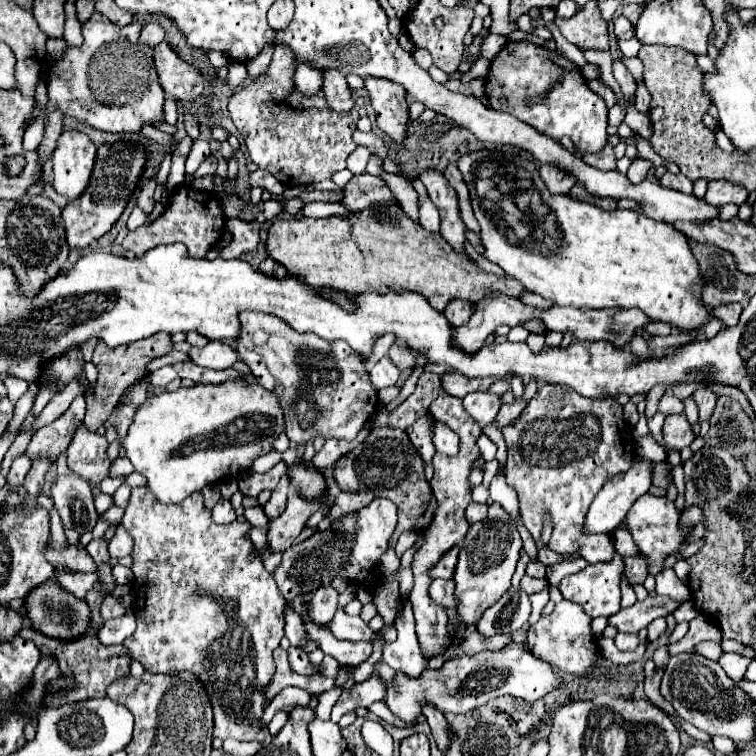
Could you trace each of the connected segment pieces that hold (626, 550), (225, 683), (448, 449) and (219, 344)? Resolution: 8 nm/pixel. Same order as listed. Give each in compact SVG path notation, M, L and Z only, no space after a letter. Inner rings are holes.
M620 528L615 529L615 531L609 534L610 540L614 545L614 548L623 555L623 557L631 557L638 555L641 557L641 551L639 547L636 546L632 535L628 530L622 530Z
M133 487L121 525L135 541L131 571L135 575L137 629L123 641L129 655L151 675L179 675L181 671L191 671L209 695L215 717L213 735L223 741L229 737L237 741L257 741L261 747L267 747L273 735L267 725L261 725L261 717L267 705L265 689L275 675L273 651L283 639L285 599L279 595L273 575L255 555L255 547L249 539L251 523L233 521L231 525L217 525L211 517L211 509L203 505L201 493L189 495L181 503L165 505L151 495L149 487Z
M435 423L433 445L435 445L437 453L457 455L459 453L459 435L455 431L451 431L445 423Z
M209 341L203 349L193 347L189 351L189 357L193 363L209 369L229 369L239 359L235 347L223 341Z

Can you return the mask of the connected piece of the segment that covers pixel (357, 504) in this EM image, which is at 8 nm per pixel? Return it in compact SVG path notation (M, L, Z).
M341 491L335 499L335 505L347 513L347 511L355 511L355 509L361 509L365 507L367 503L371 503L373 495L371 493L347 493L347 491Z

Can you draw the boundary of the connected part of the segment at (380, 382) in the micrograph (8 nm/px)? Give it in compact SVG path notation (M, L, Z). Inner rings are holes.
M383 357L377 365L373 365L369 375L371 375L371 383L375 389L385 389L385 387L391 387L397 383L399 369L391 363L389 357Z

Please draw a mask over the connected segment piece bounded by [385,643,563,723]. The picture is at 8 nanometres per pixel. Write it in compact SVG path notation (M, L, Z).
M509 643L501 651L481 651L477 655L461 655L447 659L441 667L427 667L419 677L409 677L403 671L397 671L393 681L385 687L385 701L393 715L405 723L415 721L423 715L423 705L433 705L441 713L467 713L481 707L493 697L513 695L525 701L537 701L547 695L551 689L561 685L561 675L547 663L535 659L525 645Z

